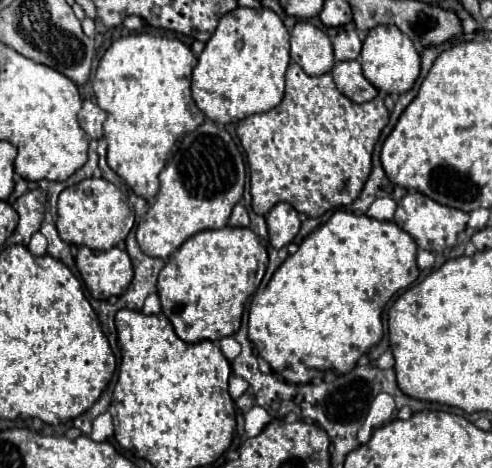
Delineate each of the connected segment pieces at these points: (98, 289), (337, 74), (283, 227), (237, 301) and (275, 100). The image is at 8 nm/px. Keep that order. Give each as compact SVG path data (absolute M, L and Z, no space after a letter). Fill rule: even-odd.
M79 246L75 260L81 278L95 300L109 300L111 296L121 296L133 280L131 258L125 250L111 248L101 252Z
M357 60L335 62L331 76L333 76L339 92L343 92L349 100L353 100L357 104L369 102L377 96L377 88L363 76L361 64Z
M277 204L267 214L267 228L269 228L269 242L273 248L287 246L301 228L301 216L291 204Z
M225 226L221 230L197 232L169 258L165 268L159 272L157 290L159 290L163 314L171 320L177 336L183 342L201 342L201 340L219 342L225 336L233 336L241 326L243 306L261 284L267 265L267 250L251 228Z
M237 8L219 20L215 34L205 44L199 56L199 64L193 68L191 94L197 108L217 124L235 124L245 116L269 112L283 100L285 90L285 70L289 66L289 32L273 10L261 8Z

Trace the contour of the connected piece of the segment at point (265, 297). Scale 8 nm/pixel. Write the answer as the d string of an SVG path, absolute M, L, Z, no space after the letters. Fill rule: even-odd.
M337 210L325 224L321 224L315 232L311 232L299 246L299 250L289 256L279 268L277 272L273 274L271 282L267 284L265 290L257 292L253 296L253 302L251 302L251 310L249 310L249 338L251 342L255 344L257 348L257 354L271 366L271 370L275 374L279 374L283 380L293 380L293 374L297 370L303 370L301 366L305 368L315 368L315 370L337 370L341 374L347 374L355 368L357 360L361 354L369 352L375 344L379 344L379 340L383 338L383 322L381 322L381 314L383 314L383 308L385 304L393 298L393 294L401 288L407 288L411 286L417 276L419 276L419 268L415 264L415 258L417 258L417 244L415 240L411 240L411 236L407 236L407 232L403 232L395 222L379 222L379 220L373 220L365 214L353 214L353 212L343 212L343 210Z

